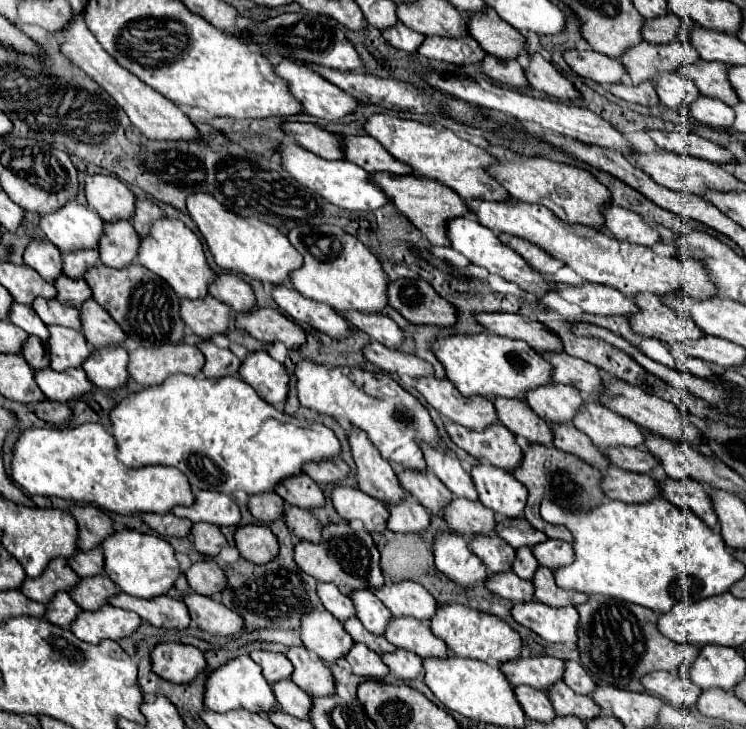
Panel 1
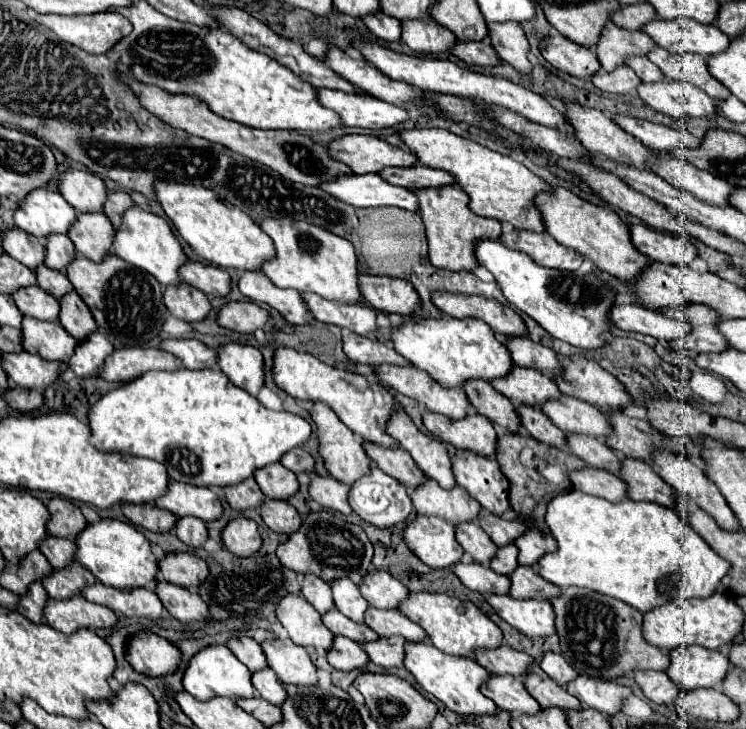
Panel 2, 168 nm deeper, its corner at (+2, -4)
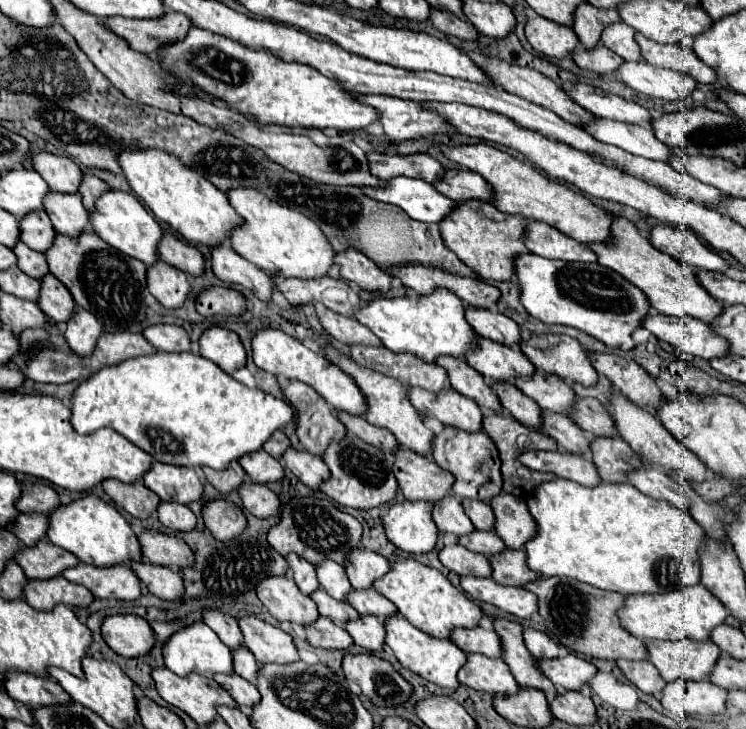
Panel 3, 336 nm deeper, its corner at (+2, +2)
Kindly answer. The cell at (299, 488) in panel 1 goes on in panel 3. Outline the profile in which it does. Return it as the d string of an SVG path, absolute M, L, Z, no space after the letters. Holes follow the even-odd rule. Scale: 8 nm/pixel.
M257 451L239 459L239 465L251 477L253 483L273 483L283 479L283 465L265 451Z

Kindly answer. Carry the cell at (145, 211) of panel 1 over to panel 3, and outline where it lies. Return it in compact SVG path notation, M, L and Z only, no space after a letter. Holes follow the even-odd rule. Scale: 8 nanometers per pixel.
M85 175L83 183L81 183L81 189L79 189L79 193L83 195L85 209L93 211L93 205L97 201L97 197L101 197L101 193L105 193L105 191L109 191L109 185L105 181L101 181L99 177L93 177L93 175Z

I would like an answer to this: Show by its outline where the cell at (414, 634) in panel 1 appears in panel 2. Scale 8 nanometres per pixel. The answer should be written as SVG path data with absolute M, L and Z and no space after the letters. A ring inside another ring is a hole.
M367 607L365 625L369 625L379 637L401 635L407 641L427 641L425 631L409 617L405 617L401 611L395 611L395 609Z

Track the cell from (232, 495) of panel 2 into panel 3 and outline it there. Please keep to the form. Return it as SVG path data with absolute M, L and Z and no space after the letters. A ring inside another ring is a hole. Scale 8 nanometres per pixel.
M233 461L233 463L229 465L229 469L223 469L223 471L207 469L207 467L203 467L203 471L205 471L207 481L209 481L217 491L221 491L223 495L239 489L239 485L243 485L243 483L245 483L245 477L247 477L237 461Z

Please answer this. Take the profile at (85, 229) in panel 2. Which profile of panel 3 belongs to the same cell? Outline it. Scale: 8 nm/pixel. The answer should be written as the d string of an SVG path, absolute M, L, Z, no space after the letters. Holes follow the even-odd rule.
M49 193L45 197L45 209L49 219L53 219L53 227L59 235L79 237L85 233L89 225L89 211L81 203L81 195L65 195L65 193Z

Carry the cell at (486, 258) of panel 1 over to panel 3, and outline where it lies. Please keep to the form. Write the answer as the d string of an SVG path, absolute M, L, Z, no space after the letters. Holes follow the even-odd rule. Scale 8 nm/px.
M535 253L517 255L513 265L521 303L531 317L547 325L575 327L613 349L629 351L635 347L631 331L641 325L641 319L649 313L649 305L645 295L621 275L597 263L551 261Z

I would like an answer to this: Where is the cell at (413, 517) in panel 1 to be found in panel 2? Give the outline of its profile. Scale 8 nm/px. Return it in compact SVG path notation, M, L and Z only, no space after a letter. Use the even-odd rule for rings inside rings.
M371 465L371 471L367 475L361 475L349 489L349 505L353 509L353 513L357 513L361 519L385 529L391 527L395 523L403 523L407 521L409 513L413 511L411 499L407 489L393 477L389 477L387 473L383 473L377 465Z

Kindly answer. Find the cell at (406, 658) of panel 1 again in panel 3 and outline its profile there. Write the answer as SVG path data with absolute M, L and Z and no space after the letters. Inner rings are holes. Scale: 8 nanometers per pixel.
M367 615L345 625L353 641L371 653L379 653L385 647L385 623L379 617Z

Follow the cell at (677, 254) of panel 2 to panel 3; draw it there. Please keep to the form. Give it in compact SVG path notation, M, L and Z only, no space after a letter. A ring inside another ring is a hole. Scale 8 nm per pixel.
M657 225L651 229L649 241L661 253L667 253L697 269L705 269L705 271L725 271L727 269L725 259L713 249L707 249L707 245L689 229Z

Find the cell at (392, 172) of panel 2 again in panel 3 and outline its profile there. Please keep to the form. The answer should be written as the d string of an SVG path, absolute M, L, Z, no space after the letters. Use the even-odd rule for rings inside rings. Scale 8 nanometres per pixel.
M473 171L445 173L441 179L433 183L433 187L439 193L445 193L445 197L453 201L467 201L467 199L489 201L489 195L491 195L491 187L487 185L487 181Z

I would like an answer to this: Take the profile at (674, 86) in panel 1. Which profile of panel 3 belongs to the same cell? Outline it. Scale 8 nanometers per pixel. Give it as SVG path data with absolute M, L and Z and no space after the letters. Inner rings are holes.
M625 23L609 25L603 31L601 41L605 47L609 47L617 55L621 55L625 61L643 61L639 45L635 43L635 31Z

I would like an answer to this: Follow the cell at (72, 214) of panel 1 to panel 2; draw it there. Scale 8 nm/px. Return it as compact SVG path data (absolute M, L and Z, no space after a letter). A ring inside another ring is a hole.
M33 189L15 209L13 221L17 227L37 239L51 233L67 233L73 225L75 209L57 191Z

